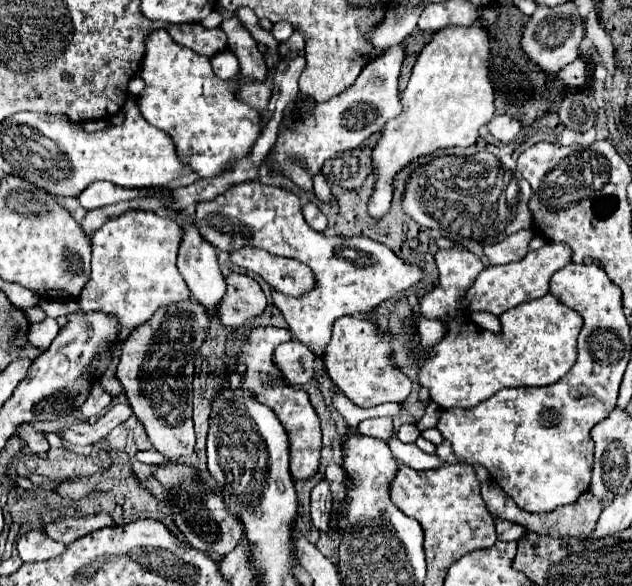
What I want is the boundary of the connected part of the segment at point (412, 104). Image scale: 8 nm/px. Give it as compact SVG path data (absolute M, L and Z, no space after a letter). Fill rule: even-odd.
M447 26L441 28L439 32L435 32L433 40L429 44L425 44L425 48L421 50L409 84L401 94L401 104L403 104L403 112L399 114L399 118L389 120L385 124L385 128L381 130L381 138L373 148L373 170L375 170L375 186L373 186L373 196L369 202L369 216L379 220L387 214L391 200L393 200L393 190L395 190L395 176L409 164L413 164L415 160L423 158L423 156L431 156L439 150L445 148L467 148L473 146L477 136L479 136L479 128L483 124L487 124L493 114L495 114L495 106L493 106L495 94L493 94L493 86L489 80L489 44L487 44L487 32L479 26Z

